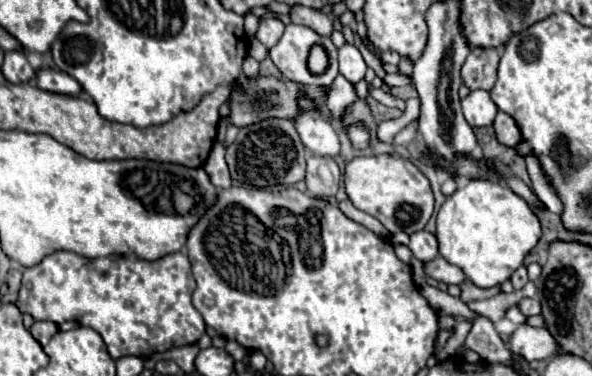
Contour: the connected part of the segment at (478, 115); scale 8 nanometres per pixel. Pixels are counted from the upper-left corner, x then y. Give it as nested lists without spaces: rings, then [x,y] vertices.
[[[474,90],[462,100],[462,112],[470,126],[490,126],[498,108],[486,90]]]

